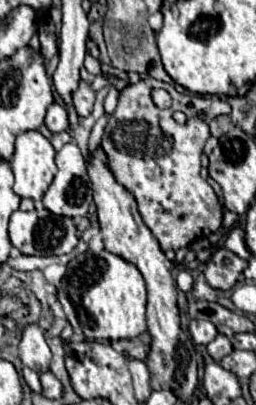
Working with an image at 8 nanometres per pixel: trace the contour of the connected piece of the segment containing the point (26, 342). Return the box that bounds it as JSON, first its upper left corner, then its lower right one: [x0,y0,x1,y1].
[20,325,50,373]

